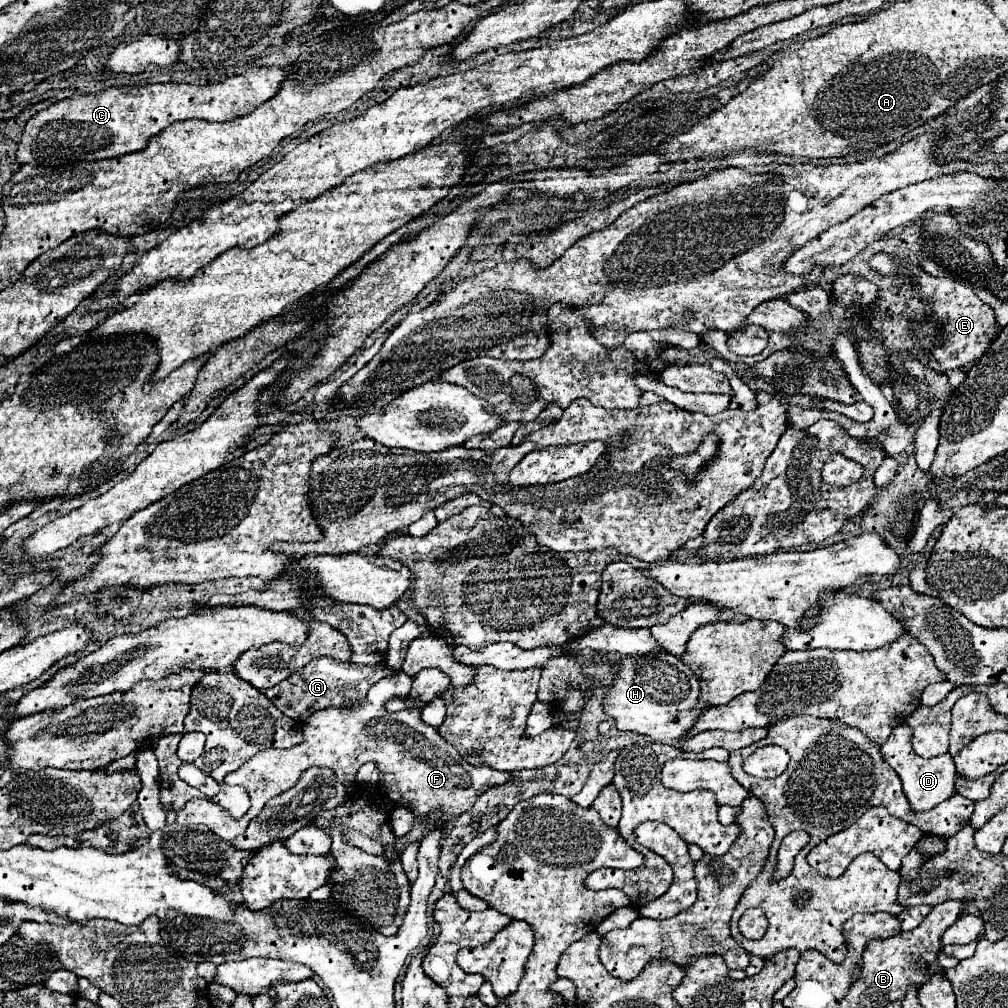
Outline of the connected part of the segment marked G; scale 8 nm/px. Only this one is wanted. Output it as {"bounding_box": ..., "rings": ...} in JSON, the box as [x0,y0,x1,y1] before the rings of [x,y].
{"bounding_box":[266,657,396,721],"rings":[[[318,657],[310,661],[306,667],[302,667],[298,673],[292,673],[286,681],[270,687],[266,691],[266,697],[288,717],[296,721],[304,721],[310,713],[318,709],[352,709],[356,703],[360,703],[368,689],[380,681],[382,677],[388,677],[396,671],[392,671],[386,663],[384,665],[356,665],[356,663],[338,663],[332,657]]]}

